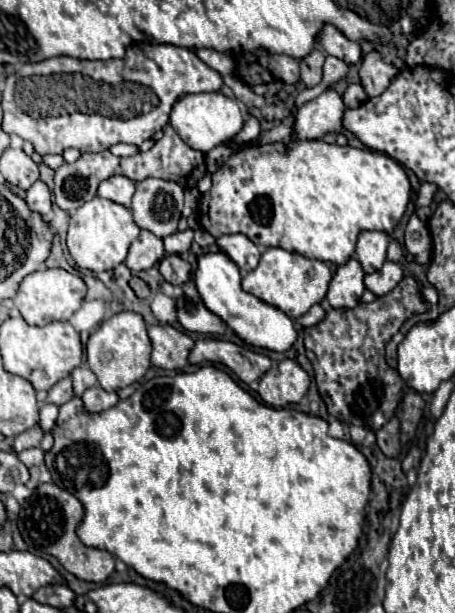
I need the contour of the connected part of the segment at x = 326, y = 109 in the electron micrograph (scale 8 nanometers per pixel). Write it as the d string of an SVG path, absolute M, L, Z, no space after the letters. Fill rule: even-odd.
M330 86L318 98L298 108L298 116L294 120L296 138L316 140L322 138L326 132L336 132L336 134L342 132L348 138L352 138L352 134L342 128L344 110L346 107L342 97Z

